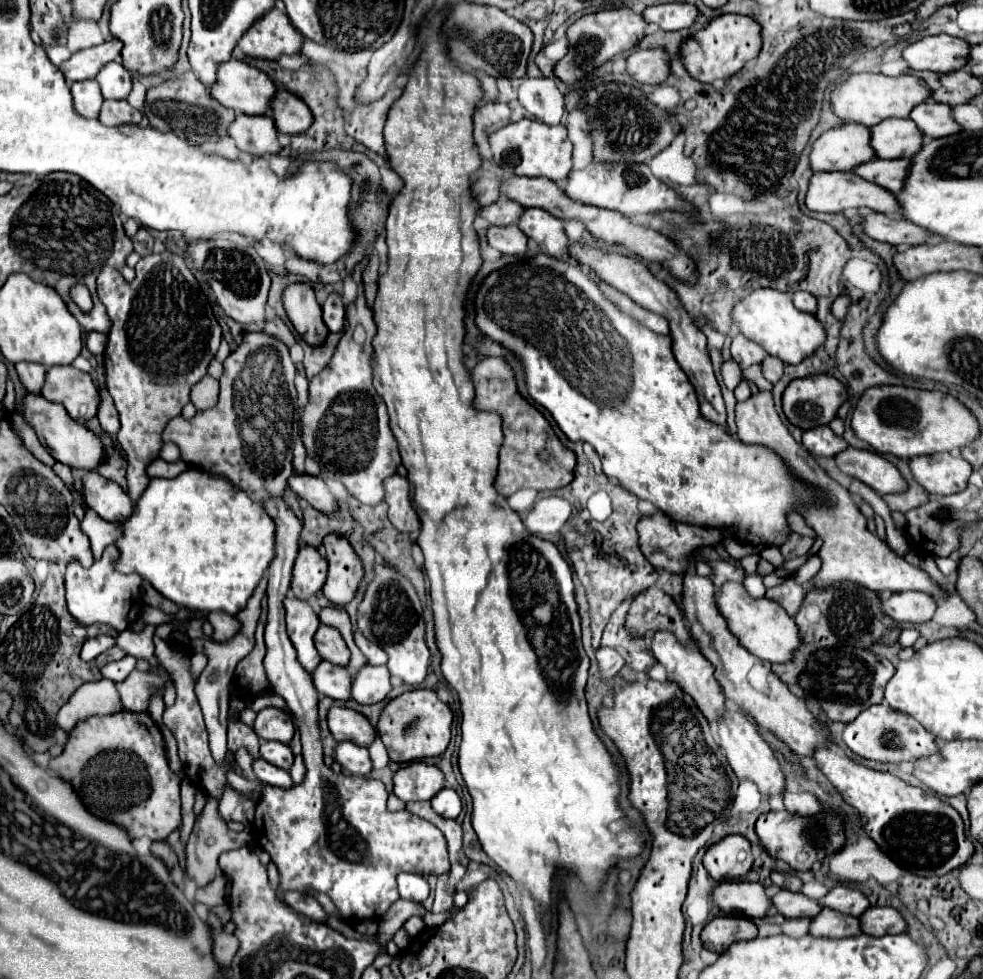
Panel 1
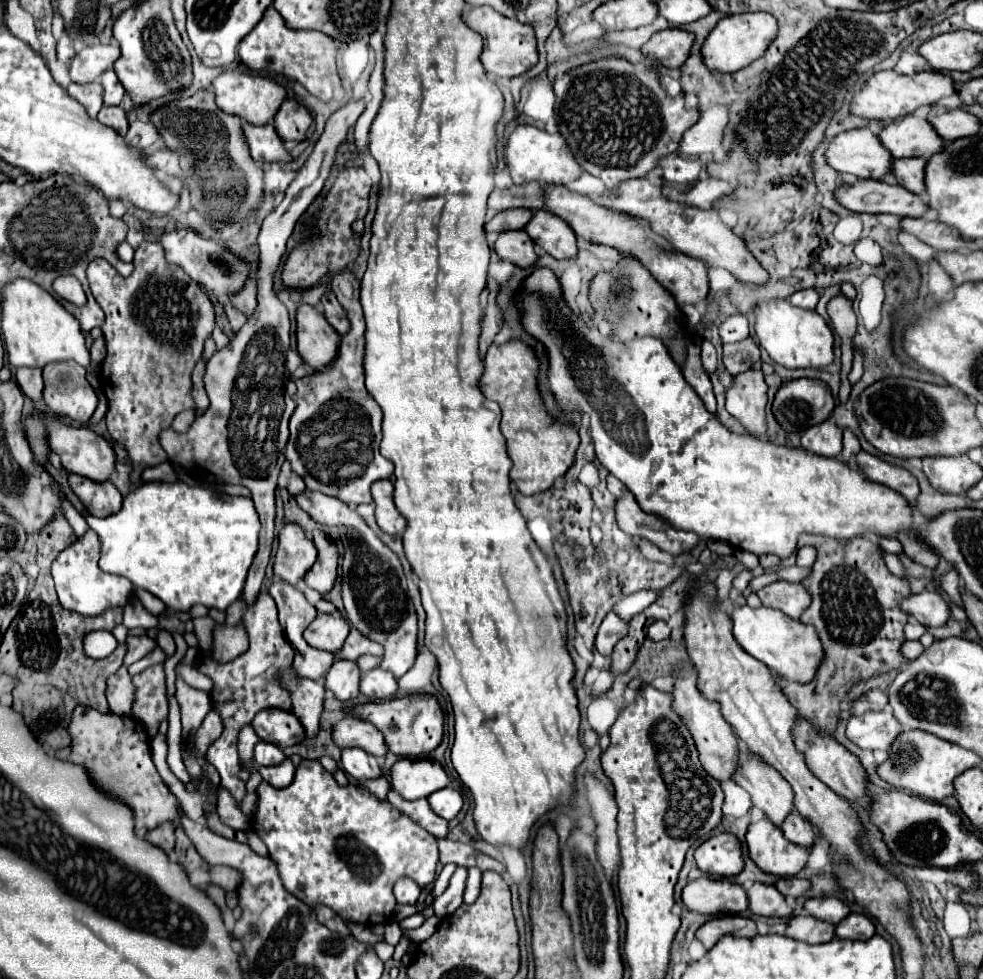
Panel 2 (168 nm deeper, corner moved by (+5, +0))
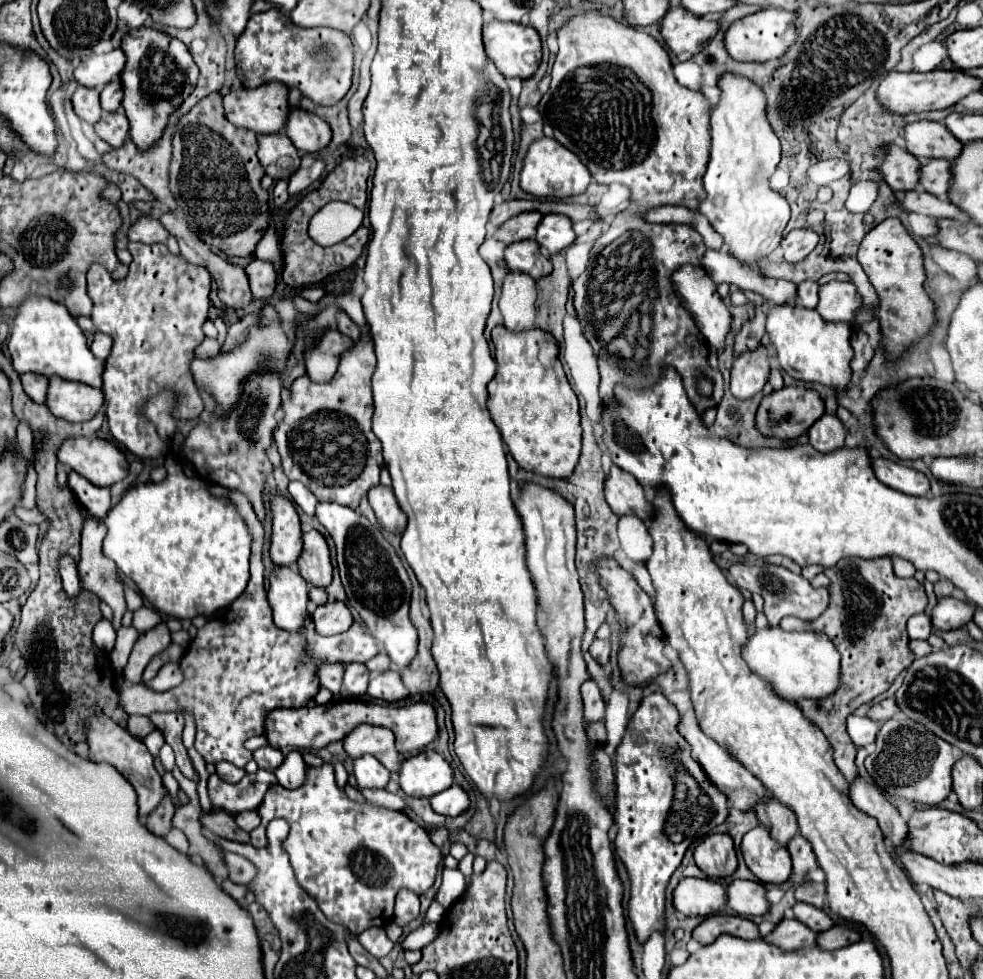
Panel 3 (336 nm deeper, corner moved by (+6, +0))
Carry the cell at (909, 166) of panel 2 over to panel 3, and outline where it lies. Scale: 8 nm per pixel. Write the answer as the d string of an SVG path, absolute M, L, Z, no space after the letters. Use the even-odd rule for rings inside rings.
M928 160L922 168L920 188L934 194L934 196L946 196L952 186L952 162L948 160Z

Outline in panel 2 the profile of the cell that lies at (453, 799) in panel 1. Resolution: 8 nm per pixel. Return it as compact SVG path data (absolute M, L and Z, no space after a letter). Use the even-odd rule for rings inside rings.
M445 786L445 788L439 790L437 794L431 794L427 800L429 800L429 804L431 804L431 810L433 810L437 816L445 818L445 820L455 818L457 812L459 812L461 806L463 806L461 794L459 794L455 788L451 788L451 786Z

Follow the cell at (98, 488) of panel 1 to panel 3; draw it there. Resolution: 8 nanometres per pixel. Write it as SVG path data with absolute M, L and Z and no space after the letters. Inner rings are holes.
M76 472L68 474L68 486L78 498L78 502L88 510L90 516L94 518L104 518L110 510L110 488L100 488L82 478Z

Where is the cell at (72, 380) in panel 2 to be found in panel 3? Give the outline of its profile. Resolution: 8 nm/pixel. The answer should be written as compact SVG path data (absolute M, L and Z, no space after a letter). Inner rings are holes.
M58 376L50 378L50 390L46 406L58 418L68 422L86 422L96 416L104 404L100 388L92 388L82 382L64 380Z

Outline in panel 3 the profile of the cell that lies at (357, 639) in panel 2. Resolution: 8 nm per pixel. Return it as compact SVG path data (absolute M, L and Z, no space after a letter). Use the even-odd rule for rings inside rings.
M230 492L230 500L248 524L252 536L250 582L246 590L232 602L224 618L216 618L198 630L198 636L190 642L182 658L182 684L166 692L152 692L144 684L124 682L120 702L128 714L142 716L150 716L152 712L190 712L198 730L194 748L200 756L210 764L228 760L234 766L244 768L252 760L252 752L244 748L244 742L250 736L264 734L266 714L276 708L304 706L314 694L318 694L320 682L314 674L314 662L368 662L378 650L374 638L358 622L354 622L344 634L336 636L320 636L314 628L312 616L298 632L280 630L272 622L262 574L262 524L244 494Z

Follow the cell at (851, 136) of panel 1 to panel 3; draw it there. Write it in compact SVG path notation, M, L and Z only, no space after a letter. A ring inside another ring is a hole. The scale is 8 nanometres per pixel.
M896 144L886 146L886 160L878 166L892 190L914 190L920 182L920 160Z

